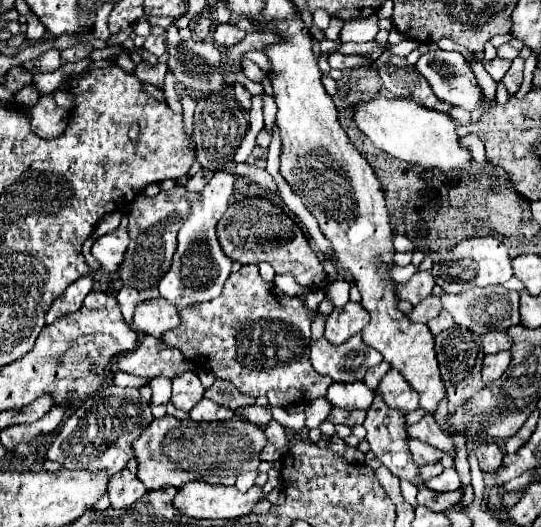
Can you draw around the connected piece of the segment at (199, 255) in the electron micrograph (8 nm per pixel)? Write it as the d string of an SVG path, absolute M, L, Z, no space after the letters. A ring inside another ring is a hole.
M215 172L211 182L203 188L201 200L193 204L189 218L183 222L179 230L179 246L173 256L173 266L159 282L159 292L165 300L169 300L177 310L183 310L197 302L213 300L221 294L223 284L231 272L231 260L221 252L221 246L215 236L215 226L223 212L229 206L229 198L233 194L233 174Z

